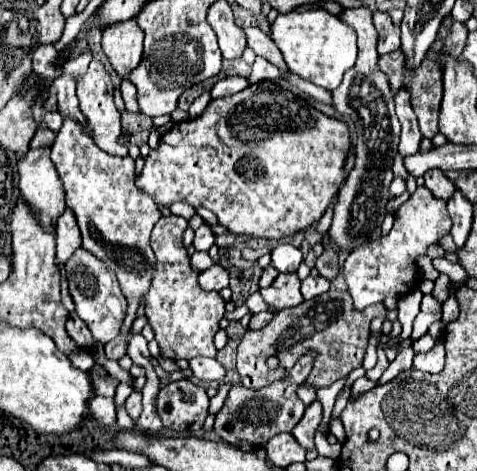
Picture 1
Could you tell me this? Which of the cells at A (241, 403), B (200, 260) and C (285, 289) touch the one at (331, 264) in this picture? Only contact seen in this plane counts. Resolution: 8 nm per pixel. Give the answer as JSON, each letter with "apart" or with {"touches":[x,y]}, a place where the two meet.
{"A":"apart","B":"apart","C":"apart"}

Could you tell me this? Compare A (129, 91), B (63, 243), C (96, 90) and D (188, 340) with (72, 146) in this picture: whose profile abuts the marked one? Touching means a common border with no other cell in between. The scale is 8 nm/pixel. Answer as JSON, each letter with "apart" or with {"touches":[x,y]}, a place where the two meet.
{"A":"apart","B":{"touches":[77,224]},"C":{"touches":[106,151]},"D":{"touches":[154,258]}}

